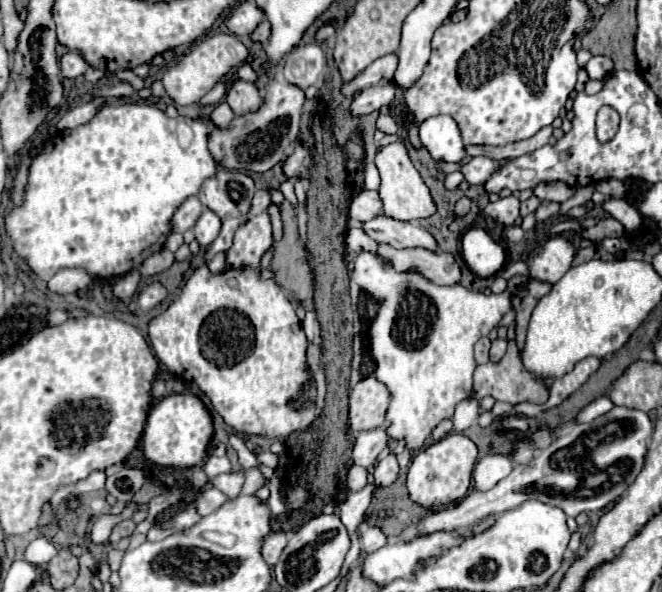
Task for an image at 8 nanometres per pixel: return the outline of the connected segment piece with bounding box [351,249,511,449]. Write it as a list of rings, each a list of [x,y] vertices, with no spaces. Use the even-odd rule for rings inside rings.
[[[361,249],[361,253],[353,253],[351,263],[353,263],[353,271],[351,271],[353,281],[355,281],[375,303],[379,303],[379,309],[377,309],[377,313],[375,313],[371,325],[369,325],[369,341],[371,341],[371,355],[373,355],[373,359],[375,359],[375,363],[377,363],[375,377],[377,377],[381,383],[385,383],[387,389],[389,389],[389,393],[391,393],[391,403],[389,403],[389,409],[387,409],[387,421],[389,421],[387,433],[389,433],[389,437],[393,437],[393,439],[405,439],[405,441],[407,441],[407,447],[421,449],[421,447],[425,447],[425,443],[431,443],[431,431],[435,429],[435,425],[437,425],[439,421],[443,421],[443,419],[451,419],[451,417],[453,417],[453,411],[455,411],[455,405],[457,405],[459,401],[469,399],[469,397],[473,395],[473,371],[475,371],[475,367],[477,367],[475,357],[473,357],[473,345],[475,345],[483,335],[487,335],[491,329],[497,327],[497,323],[501,321],[501,317],[503,317],[503,313],[505,313],[503,309],[511,309],[511,295],[509,295],[509,291],[503,291],[503,293],[499,293],[499,295],[495,295],[495,293],[485,295],[485,293],[469,291],[469,289],[465,289],[463,285],[451,285],[451,287],[433,285],[433,281],[429,281],[427,277],[421,277],[421,273],[417,273],[415,269],[407,269],[405,273],[397,273],[391,265],[385,263],[385,259],[377,257],[377,253],[365,251],[365,249]]]

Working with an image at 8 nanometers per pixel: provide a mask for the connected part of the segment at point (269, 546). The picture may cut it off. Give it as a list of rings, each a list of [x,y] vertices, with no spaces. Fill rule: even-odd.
[[[279,531],[269,533],[269,537],[265,537],[265,541],[261,545],[261,555],[269,565],[277,563],[283,547],[287,545],[288,535],[286,532]]]

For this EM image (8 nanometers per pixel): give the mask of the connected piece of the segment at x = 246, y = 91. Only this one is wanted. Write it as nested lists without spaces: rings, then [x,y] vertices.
[[[235,81],[227,93],[227,103],[235,115],[245,115],[245,113],[253,113],[261,109],[263,95],[253,83]]]

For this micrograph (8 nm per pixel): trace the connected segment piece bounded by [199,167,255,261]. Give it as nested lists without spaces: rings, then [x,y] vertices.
[[[217,167],[215,175],[203,181],[201,191],[199,191],[199,201],[201,201],[203,205],[207,205],[209,209],[217,211],[219,217],[221,217],[221,221],[223,221],[223,227],[221,227],[219,237],[217,237],[213,243],[209,243],[207,247],[203,247],[203,259],[205,259],[205,261],[211,261],[217,253],[227,251],[227,249],[231,247],[231,243],[233,243],[233,233],[237,231],[237,227],[239,227],[241,223],[247,221],[247,211],[249,211],[253,193],[255,193],[255,183],[253,183],[253,179],[251,179],[249,175],[237,171],[237,169],[231,171],[231,169],[225,169],[225,167]]]

